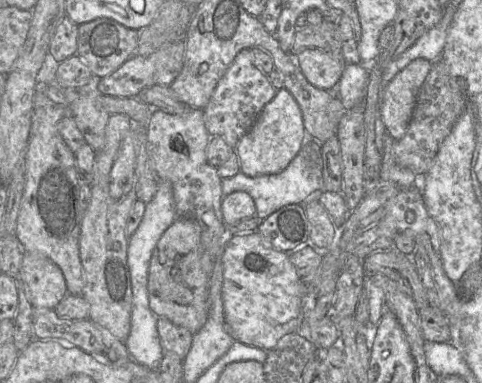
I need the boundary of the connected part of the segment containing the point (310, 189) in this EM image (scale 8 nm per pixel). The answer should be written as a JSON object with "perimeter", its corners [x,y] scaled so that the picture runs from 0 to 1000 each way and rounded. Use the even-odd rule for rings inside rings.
{"perimeter":[[[627,389],[600,431],[581,452],[519,462],[500,446],[488,460],[461,467],[463,514],[490,501],[515,504],[527,522],[531,564],[548,574],[571,551],[604,533],[627,533],[670,496],[670,441],[666,431],[645,428]]]}

